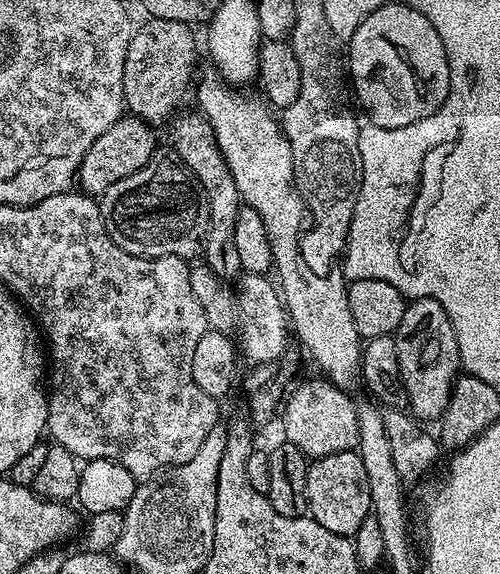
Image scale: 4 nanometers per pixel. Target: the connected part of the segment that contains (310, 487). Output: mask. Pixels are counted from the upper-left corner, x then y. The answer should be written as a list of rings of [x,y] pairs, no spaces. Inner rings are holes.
[[[352,450],[349,452],[338,452],[337,454],[329,454],[328,456],[321,456],[315,459],[312,459],[307,466],[307,506],[309,509],[309,515],[312,520],[321,522],[321,526],[325,526],[325,530],[333,530],[333,534],[341,534],[348,538],[354,537],[355,532],[361,526],[361,522],[365,522],[365,518],[369,515],[372,515],[370,494],[369,494],[369,481],[368,475],[365,474],[364,463],[361,462],[358,451]]]

